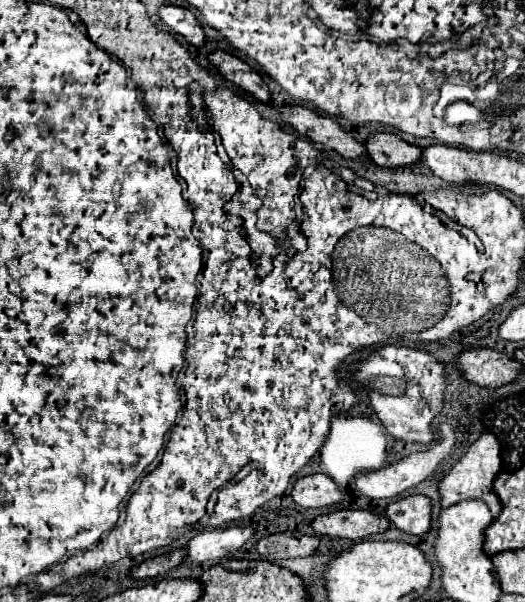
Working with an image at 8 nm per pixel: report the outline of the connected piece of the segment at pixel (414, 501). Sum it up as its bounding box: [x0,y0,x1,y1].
[385,494,431,534]

